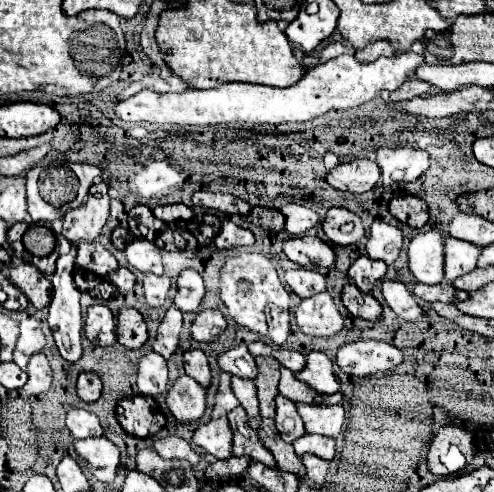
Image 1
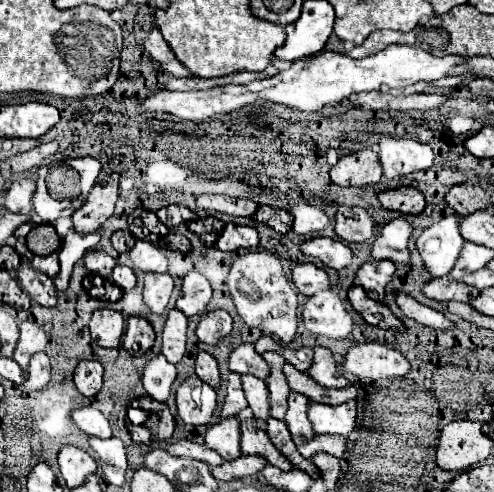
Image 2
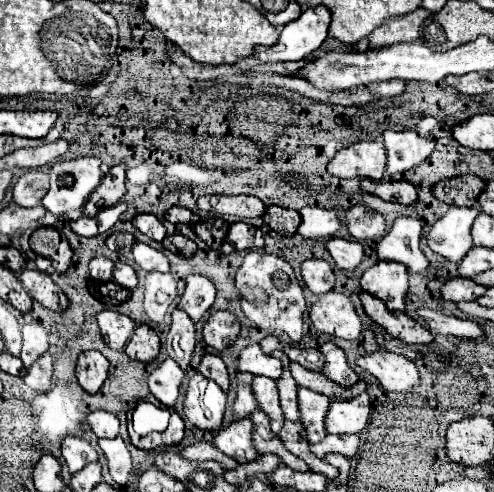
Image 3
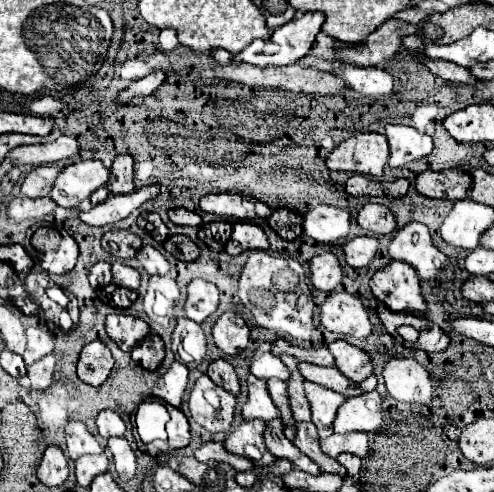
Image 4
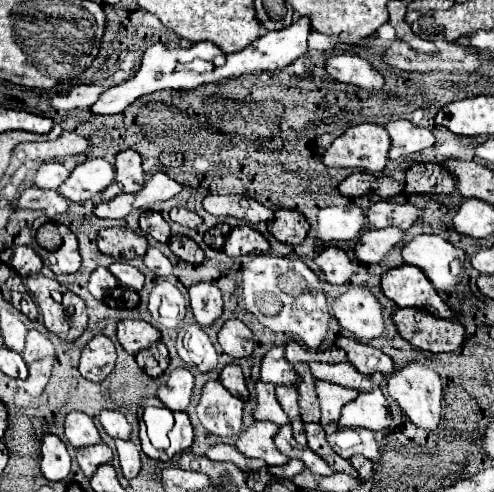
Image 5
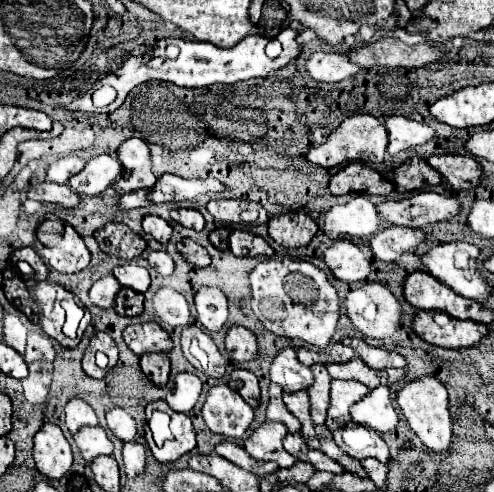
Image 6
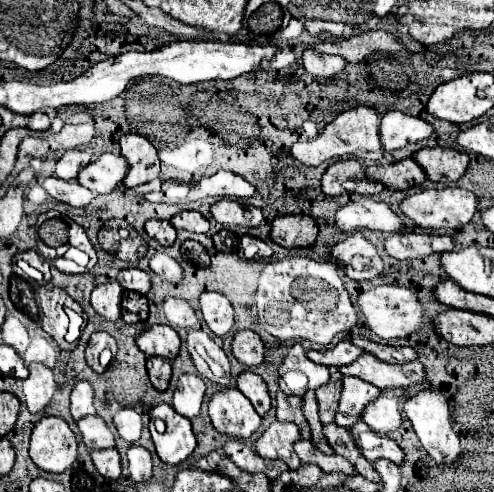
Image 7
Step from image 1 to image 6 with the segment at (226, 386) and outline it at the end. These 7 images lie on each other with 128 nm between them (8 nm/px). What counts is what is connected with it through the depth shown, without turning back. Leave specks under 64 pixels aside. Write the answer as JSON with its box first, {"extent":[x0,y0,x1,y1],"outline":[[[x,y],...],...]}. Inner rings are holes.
{"extent":[266,384,300,432],"outline":[[[270,384],[268,390],[270,390],[270,402],[266,408],[266,420],[282,422],[288,428],[288,432],[300,432],[300,422],[284,408],[284,402],[280,400],[282,388],[276,384]]]}

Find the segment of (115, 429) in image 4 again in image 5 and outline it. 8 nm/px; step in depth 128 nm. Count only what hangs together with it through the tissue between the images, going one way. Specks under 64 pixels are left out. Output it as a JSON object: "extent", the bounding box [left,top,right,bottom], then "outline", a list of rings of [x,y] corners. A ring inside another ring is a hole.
{"extent":[100,410,130,440],"outline":[[[102,410],[100,424],[102,424],[104,432],[112,438],[122,438],[122,440],[130,438],[130,424],[128,424],[126,416],[118,410]]]}

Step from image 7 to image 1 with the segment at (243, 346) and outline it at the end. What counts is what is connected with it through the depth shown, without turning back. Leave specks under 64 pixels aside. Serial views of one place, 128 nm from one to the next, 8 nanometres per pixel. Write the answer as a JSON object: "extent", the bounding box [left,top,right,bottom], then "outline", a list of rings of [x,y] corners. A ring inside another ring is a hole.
{"extent":[190,310,226,342],"outline":[[[202,310],[192,322],[190,336],[198,342],[212,342],[220,332],[224,332],[226,320],[218,310]]]}

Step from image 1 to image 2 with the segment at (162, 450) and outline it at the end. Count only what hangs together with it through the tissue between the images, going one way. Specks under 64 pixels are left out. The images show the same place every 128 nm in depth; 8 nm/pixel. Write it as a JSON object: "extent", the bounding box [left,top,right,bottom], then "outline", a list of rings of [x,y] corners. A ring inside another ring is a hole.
{"extent":[166,440,224,466],"outline":[[[178,440],[174,444],[168,444],[166,450],[170,452],[170,456],[188,456],[194,460],[202,460],[208,466],[220,466],[224,460],[220,460],[220,456],[216,456],[216,452],[212,452],[210,448],[204,448],[204,444],[196,444],[190,440]]]}

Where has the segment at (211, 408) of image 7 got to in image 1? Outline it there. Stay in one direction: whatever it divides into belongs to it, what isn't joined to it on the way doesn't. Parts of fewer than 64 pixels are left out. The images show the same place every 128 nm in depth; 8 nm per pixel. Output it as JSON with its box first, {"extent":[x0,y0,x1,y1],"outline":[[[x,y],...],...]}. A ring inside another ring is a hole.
{"extent":[166,374,206,422],"outline":[[[182,374],[174,380],[166,394],[166,406],[178,422],[196,422],[206,408],[206,388],[196,384],[190,376]]]}

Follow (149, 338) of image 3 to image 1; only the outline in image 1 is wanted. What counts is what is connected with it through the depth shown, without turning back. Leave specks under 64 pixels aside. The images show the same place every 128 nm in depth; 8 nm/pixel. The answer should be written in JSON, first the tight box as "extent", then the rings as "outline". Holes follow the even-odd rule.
{"extent":[116,308,148,348],"outline":[[[120,308],[116,316],[116,338],[126,348],[140,348],[148,340],[144,318],[134,308]]]}

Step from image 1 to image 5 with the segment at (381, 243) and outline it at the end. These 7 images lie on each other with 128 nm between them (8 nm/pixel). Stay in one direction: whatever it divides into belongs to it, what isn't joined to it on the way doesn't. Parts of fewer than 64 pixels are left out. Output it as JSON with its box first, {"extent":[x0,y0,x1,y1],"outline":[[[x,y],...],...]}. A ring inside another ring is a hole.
{"extent":[402,234,464,292],"outline":[[[420,234],[404,244],[402,258],[420,268],[438,292],[448,292],[458,284],[464,250],[436,234]]]}

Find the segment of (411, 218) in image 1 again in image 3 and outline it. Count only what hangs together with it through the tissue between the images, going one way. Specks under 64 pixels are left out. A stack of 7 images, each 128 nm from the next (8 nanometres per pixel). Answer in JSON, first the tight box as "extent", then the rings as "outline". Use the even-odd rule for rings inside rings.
{"extent":[362,180,418,204],"outline":[[[362,180],[362,190],[368,194],[374,194],[382,200],[388,202],[398,202],[398,204],[416,204],[418,202],[418,194],[416,188],[406,182],[372,182],[372,180]]]}

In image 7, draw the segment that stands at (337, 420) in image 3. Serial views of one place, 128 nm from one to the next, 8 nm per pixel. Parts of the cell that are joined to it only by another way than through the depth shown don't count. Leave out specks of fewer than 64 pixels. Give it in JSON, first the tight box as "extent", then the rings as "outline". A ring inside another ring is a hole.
{"extent":[362,388,404,434],"outline":[[[386,388],[380,396],[366,404],[362,410],[362,422],[366,422],[378,434],[386,434],[390,430],[398,430],[402,424],[402,416],[398,412],[398,398],[404,394],[402,388]]]}

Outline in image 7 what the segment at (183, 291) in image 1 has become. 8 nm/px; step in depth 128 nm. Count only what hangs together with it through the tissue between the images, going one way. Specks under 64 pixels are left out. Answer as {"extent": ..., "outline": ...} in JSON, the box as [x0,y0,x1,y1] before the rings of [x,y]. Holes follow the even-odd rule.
{"extent":[200,292,234,336],"outline":[[[204,292],[200,296],[200,310],[204,322],[216,336],[226,336],[234,324],[234,310],[226,296],[218,292]]]}

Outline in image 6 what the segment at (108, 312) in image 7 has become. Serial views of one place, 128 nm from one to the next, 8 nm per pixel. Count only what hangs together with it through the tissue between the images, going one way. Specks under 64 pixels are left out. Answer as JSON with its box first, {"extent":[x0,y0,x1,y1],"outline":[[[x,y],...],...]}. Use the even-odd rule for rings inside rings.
{"extent":[90,274,120,308],"outline":[[[106,274],[92,284],[90,300],[100,308],[110,308],[110,306],[114,306],[118,290],[120,290],[120,284],[114,280],[112,274]]]}

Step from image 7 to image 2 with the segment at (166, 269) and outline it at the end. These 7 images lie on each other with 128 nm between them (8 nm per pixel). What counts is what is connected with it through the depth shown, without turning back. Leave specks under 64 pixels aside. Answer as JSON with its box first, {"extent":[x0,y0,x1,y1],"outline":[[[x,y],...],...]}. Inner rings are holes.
{"extent":[128,240,168,272],"outline":[[[136,240],[134,248],[128,254],[130,254],[130,260],[134,262],[134,266],[142,272],[166,272],[166,268],[168,268],[166,256],[150,242]]]}

